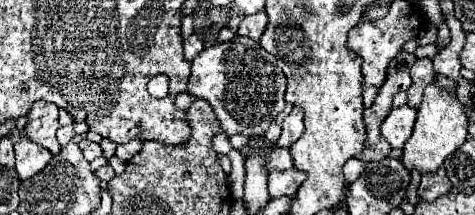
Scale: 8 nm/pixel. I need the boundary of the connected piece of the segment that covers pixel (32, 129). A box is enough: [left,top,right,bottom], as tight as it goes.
[24,101,60,155]

